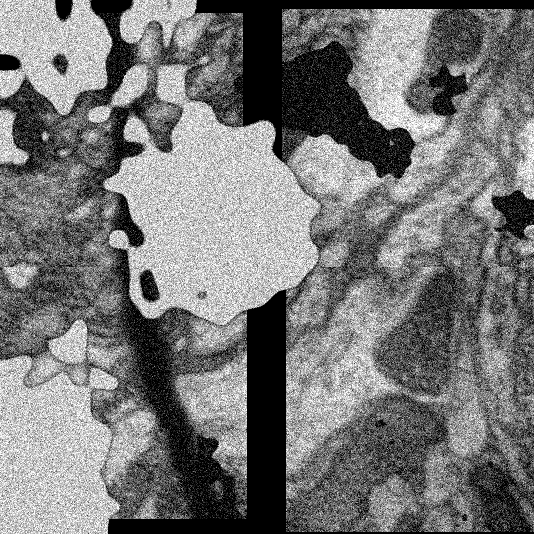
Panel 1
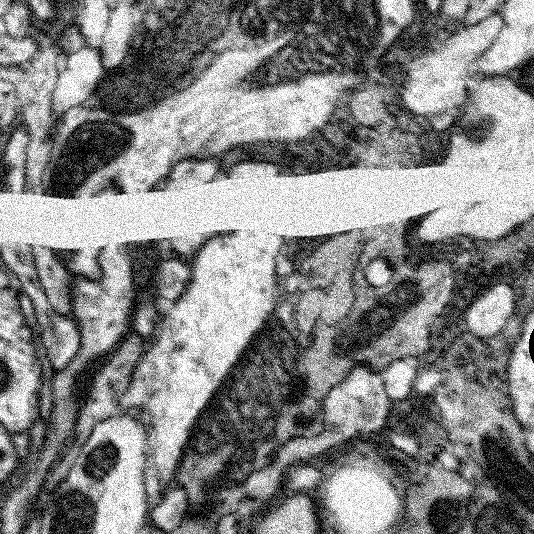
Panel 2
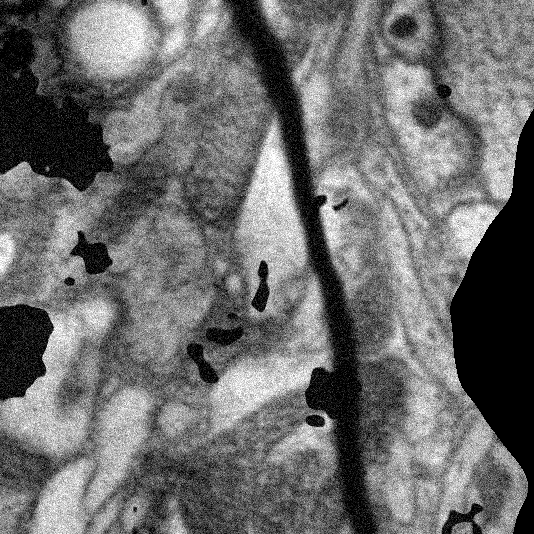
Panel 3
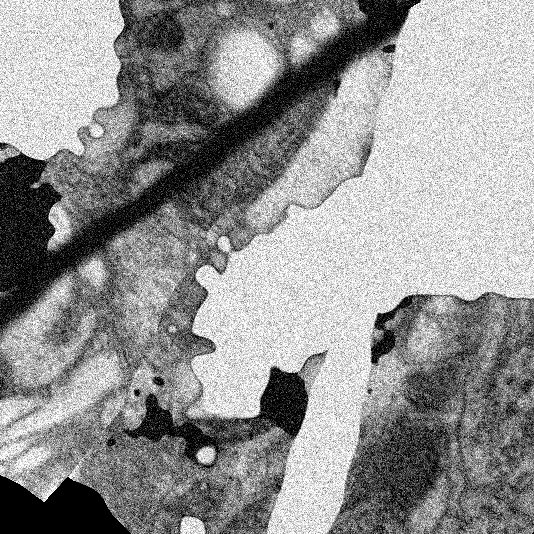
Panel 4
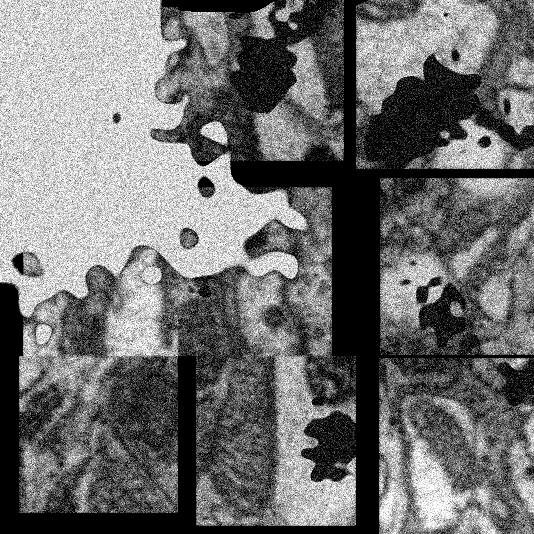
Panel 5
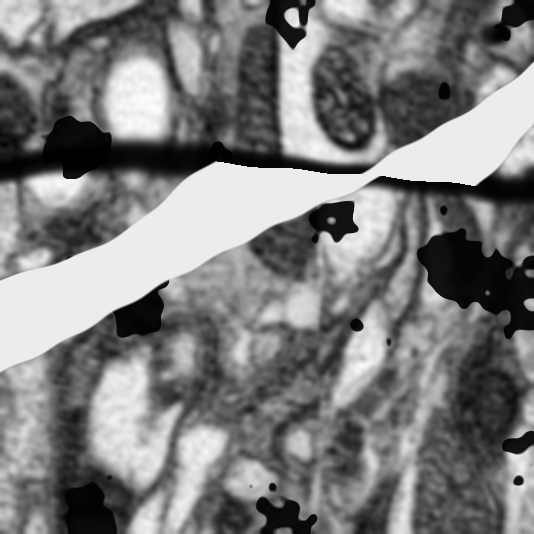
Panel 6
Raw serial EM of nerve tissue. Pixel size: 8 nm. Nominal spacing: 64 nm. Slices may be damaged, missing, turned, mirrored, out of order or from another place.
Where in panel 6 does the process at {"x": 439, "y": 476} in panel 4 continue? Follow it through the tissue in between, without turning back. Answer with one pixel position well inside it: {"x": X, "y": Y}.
{"x": 524, "y": 511}

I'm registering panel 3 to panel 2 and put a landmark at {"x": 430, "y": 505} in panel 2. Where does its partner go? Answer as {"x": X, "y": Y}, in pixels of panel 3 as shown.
{"x": 30, "y": 60}

